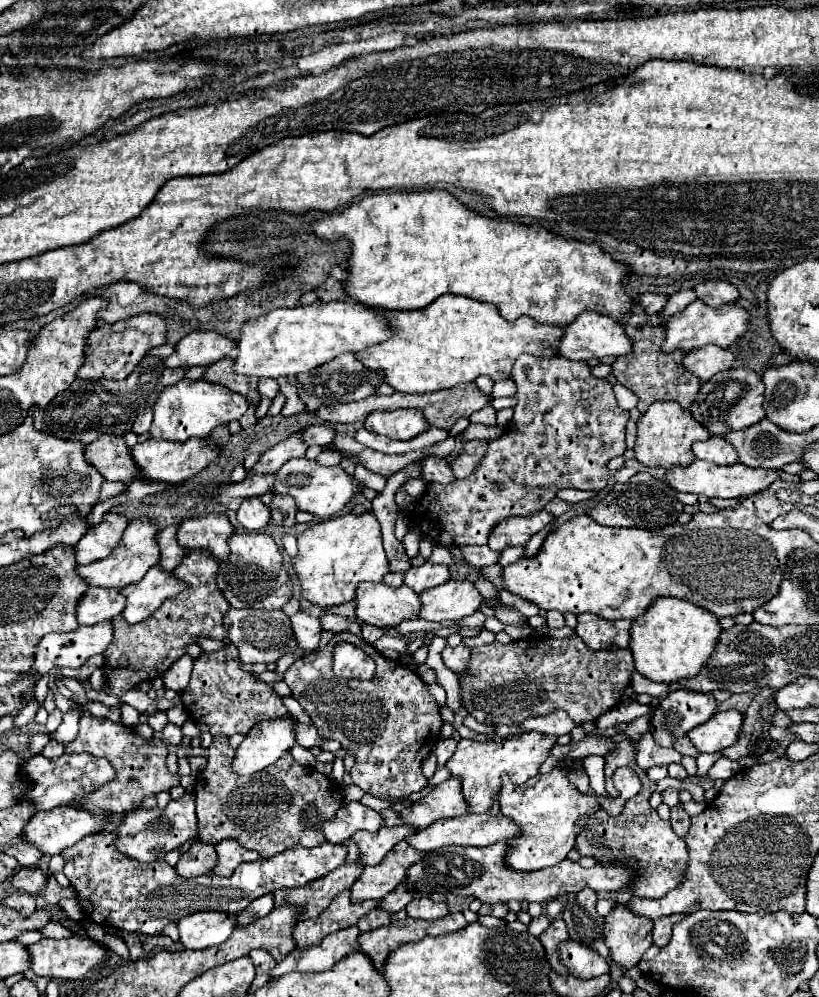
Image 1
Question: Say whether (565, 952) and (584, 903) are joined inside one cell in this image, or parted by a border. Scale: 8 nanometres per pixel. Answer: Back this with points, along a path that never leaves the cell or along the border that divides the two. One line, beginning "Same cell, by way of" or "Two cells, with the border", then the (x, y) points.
Two cells, with the border (569, 938), (572, 941), (576, 941), (576, 943), (588, 946), (604, 957), (604, 959), (610, 961)

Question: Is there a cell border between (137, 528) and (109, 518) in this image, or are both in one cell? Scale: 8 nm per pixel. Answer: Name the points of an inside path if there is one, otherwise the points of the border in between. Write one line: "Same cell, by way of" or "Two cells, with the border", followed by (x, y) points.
Two cells, with the border (79, 566), (88, 565), (88, 563), (108, 557), (118, 546), (129, 521)

